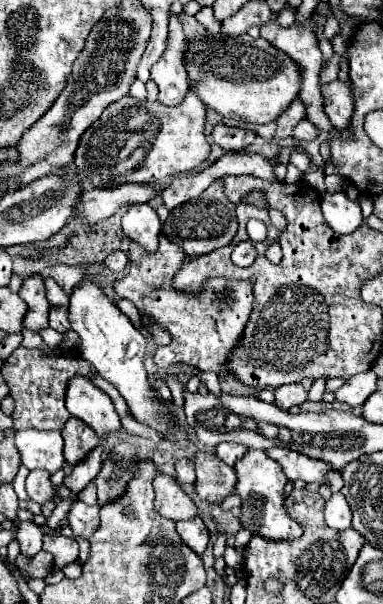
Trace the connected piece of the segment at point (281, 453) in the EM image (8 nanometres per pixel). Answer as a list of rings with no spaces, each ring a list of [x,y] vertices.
[[[282,447],[270,449],[268,455],[282,465],[282,469],[290,481],[302,479],[304,483],[318,483],[318,485],[330,483],[328,473],[332,471],[332,467],[328,467],[328,463],[320,463],[318,459],[308,459],[306,455],[302,455],[298,451],[288,451]]]

